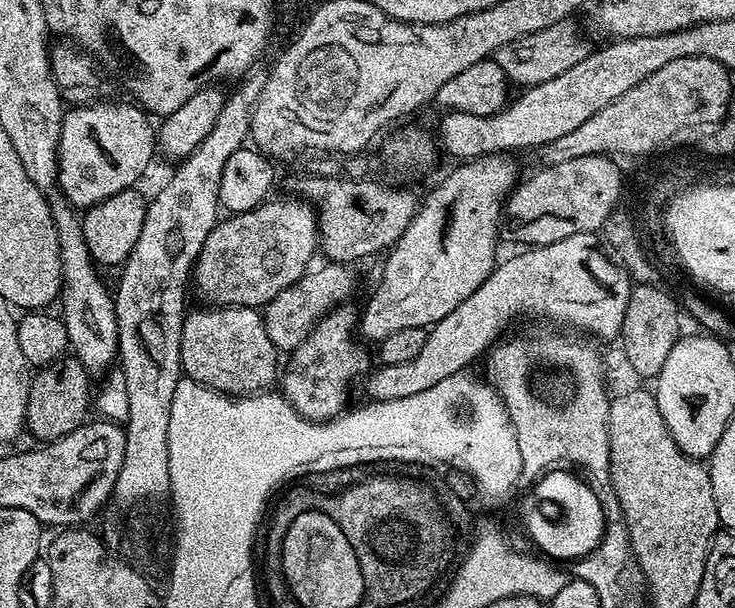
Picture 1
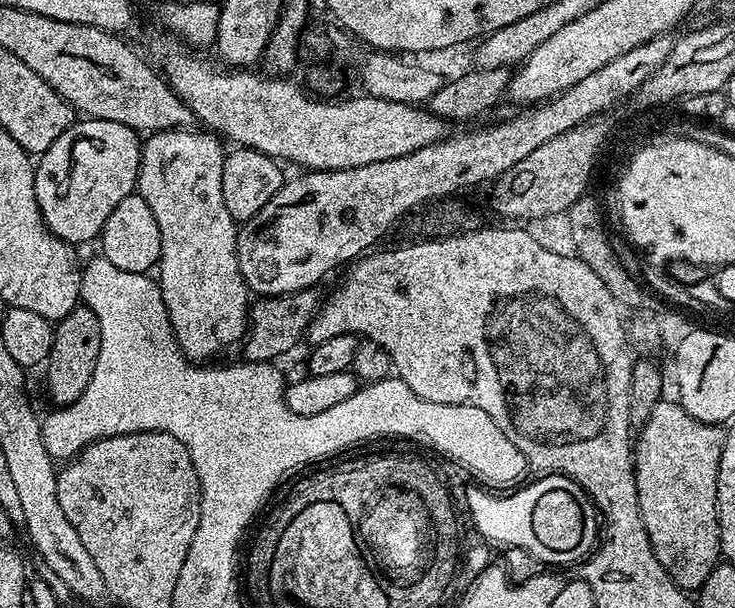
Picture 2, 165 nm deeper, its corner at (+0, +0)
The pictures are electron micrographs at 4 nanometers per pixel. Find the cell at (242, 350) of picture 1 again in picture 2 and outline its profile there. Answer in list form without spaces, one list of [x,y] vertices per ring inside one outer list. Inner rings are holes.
[[[175,128],[151,133],[140,149],[140,173],[136,186],[139,196],[146,206],[150,206],[150,214],[154,214],[154,222],[158,222],[160,293],[168,311],[168,320],[176,333],[176,341],[193,362],[211,361],[208,359],[218,355],[223,348],[239,345],[248,331],[250,319],[250,289],[244,283],[236,257],[238,222],[230,210],[226,210],[226,202],[222,198],[222,166],[226,155],[223,146],[211,131]]]

